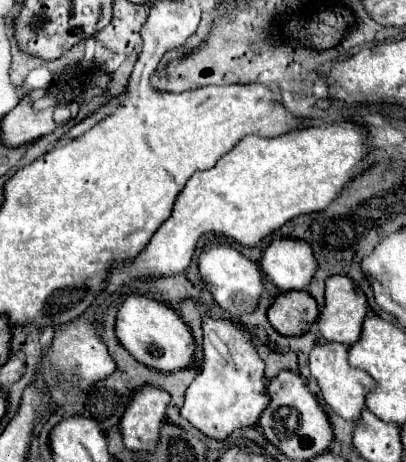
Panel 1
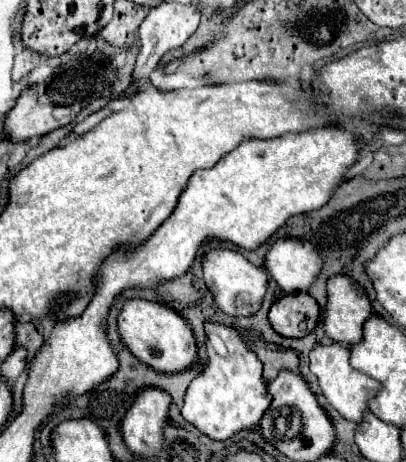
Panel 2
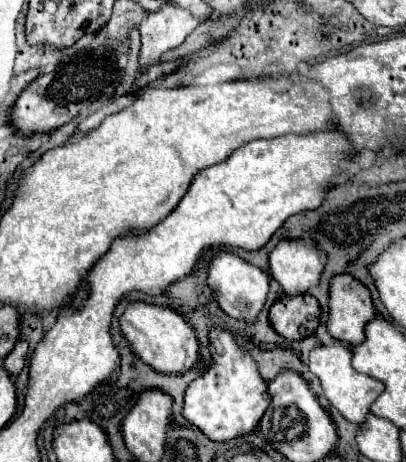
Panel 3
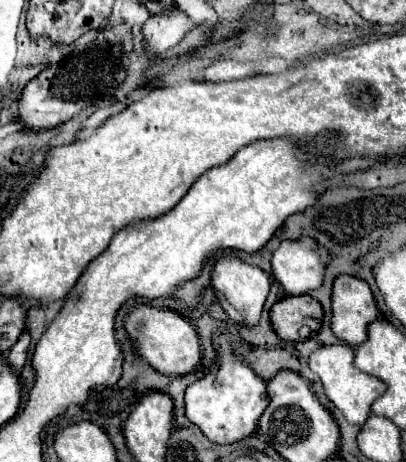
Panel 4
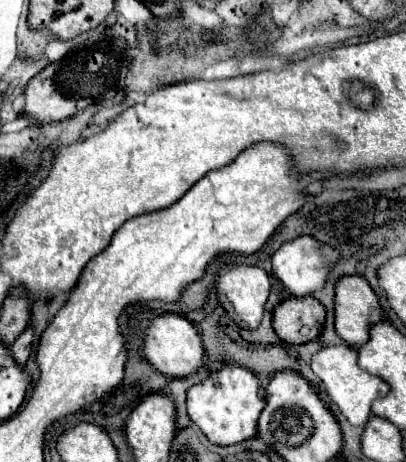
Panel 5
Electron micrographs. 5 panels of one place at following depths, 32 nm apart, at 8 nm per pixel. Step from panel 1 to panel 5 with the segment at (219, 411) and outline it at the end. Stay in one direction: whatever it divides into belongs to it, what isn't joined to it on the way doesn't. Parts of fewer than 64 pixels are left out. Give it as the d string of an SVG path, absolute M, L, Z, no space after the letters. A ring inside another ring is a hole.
M224 360L224 366L218 372L188 388L186 406L190 420L206 434L212 444L228 446L256 434L260 412L266 406L266 396L260 378L250 368L240 366L232 360Z

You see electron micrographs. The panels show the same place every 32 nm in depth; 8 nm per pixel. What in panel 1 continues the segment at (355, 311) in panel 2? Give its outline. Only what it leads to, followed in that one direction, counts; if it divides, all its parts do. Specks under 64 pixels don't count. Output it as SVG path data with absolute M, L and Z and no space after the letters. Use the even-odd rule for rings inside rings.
M332 276L326 280L326 302L316 318L326 340L352 346L360 338L366 314L366 296L348 276Z

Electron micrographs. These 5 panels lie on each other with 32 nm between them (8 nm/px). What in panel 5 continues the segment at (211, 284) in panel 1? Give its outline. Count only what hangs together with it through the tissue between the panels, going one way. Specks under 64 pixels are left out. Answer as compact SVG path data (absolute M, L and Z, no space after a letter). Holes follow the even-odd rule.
M222 264L216 274L216 292L218 302L226 310L226 314L242 328L256 328L262 320L264 304L270 294L270 276L258 268L258 266L246 266L246 264Z

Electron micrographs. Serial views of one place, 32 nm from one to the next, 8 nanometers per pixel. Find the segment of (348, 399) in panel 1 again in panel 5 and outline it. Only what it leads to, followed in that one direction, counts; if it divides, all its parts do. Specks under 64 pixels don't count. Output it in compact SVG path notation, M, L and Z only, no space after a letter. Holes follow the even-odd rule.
M348 344L340 346L324 346L312 356L312 370L314 374L324 382L326 394L330 400L340 408L340 412L346 416L346 420L354 426L364 426L370 418L370 406L376 398L384 396L388 392L388 384L384 384L378 376L372 376L358 368L356 364L356 348Z

